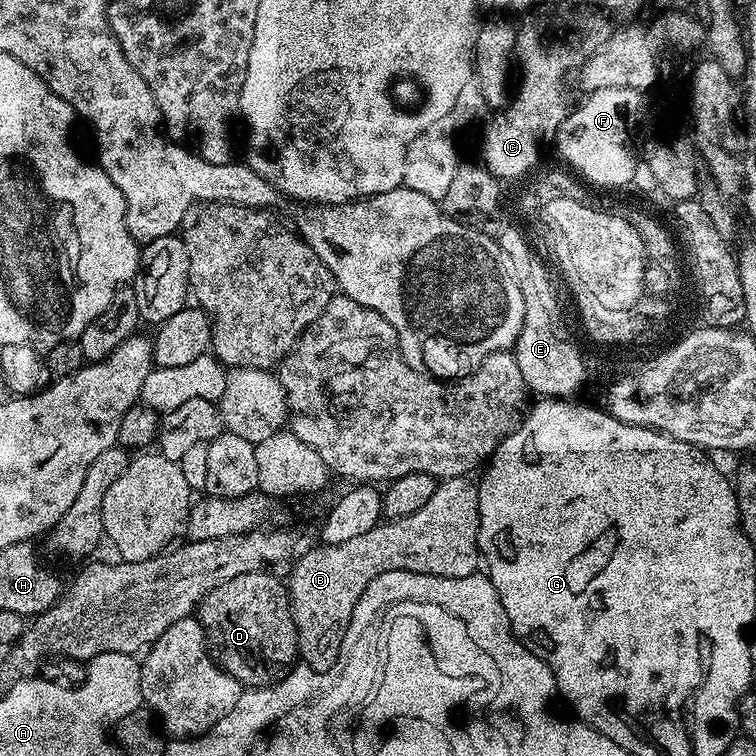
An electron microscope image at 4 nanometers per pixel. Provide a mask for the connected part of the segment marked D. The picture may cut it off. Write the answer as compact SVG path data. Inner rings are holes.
M265 570L238 574L238 578L230 578L230 582L222 582L222 586L210 590L198 605L198 619L204 627L204 639L208 641L216 663L245 689L266 688L275 684L291 671L298 660L298 638L288 599L288 585L270 573Z

